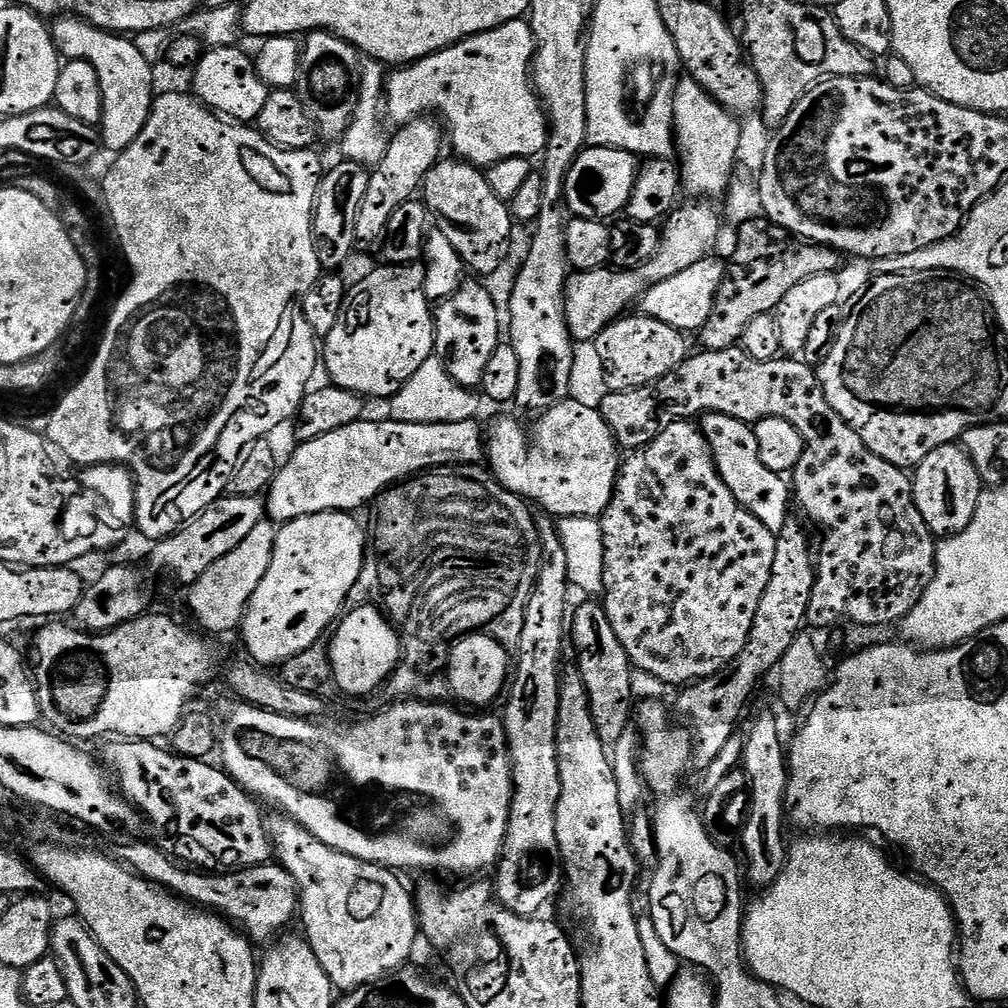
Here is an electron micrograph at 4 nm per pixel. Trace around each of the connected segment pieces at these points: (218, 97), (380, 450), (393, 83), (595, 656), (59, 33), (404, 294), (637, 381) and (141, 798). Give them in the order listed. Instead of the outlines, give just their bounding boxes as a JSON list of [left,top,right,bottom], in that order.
[[191,46,270,126],[266,418,486,522],[386,18,548,170],[570,602,634,746],[50,16,153,154],[322,263,436,398],[594,314,690,392],[103,740,273,873]]

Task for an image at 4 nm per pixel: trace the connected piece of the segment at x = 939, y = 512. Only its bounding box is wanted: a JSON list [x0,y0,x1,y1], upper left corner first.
[912,443,982,538]

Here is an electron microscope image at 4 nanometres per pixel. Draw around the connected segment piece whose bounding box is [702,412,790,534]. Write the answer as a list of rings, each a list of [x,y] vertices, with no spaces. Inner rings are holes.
[[[710,412],[703,417],[702,431],[722,482],[730,486],[730,494],[734,494],[741,506],[750,510],[750,514],[754,514],[754,518],[758,518],[766,530],[779,534],[782,526],[790,519],[790,484],[781,473],[770,470],[770,466],[762,463],[753,425],[744,424],[738,418],[730,418],[726,414]]]

